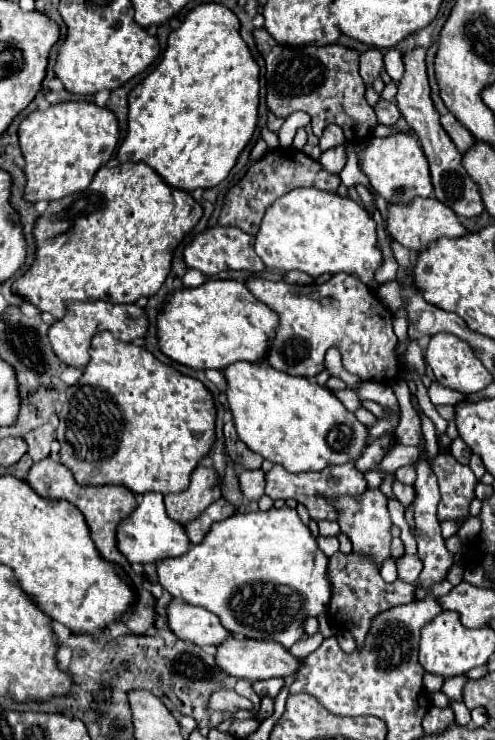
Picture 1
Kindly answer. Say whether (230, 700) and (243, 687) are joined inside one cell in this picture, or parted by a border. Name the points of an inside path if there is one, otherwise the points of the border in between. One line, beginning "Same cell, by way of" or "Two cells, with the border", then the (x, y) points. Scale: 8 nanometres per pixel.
Two cells, with the border (232, 686), (239, 695), (242, 695), (243, 697), (246, 697), (247, 699), (250, 699), (252, 701), (252, 704), (254, 705), (254, 710)

